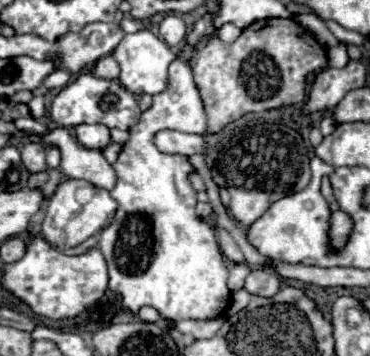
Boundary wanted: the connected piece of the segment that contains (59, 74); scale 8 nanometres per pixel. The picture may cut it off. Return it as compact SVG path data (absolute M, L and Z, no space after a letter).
M58 69L53 72L53 74L50 74L45 78L43 85L47 89L53 89L53 88L63 88L65 84L67 85L68 81L71 78L71 74L68 73L65 70Z

